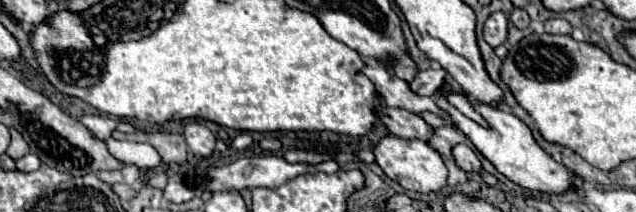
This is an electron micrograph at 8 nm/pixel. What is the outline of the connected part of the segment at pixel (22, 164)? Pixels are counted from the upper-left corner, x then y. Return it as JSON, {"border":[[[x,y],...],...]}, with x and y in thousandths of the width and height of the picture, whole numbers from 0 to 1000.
{"border":[[[46,722],[39,731],[39,741],[25,755],[27,802],[36,811],[58,802],[61,792],[61,774],[63,774],[61,741],[58,741],[58,731],[55,731],[53,722]]]}

